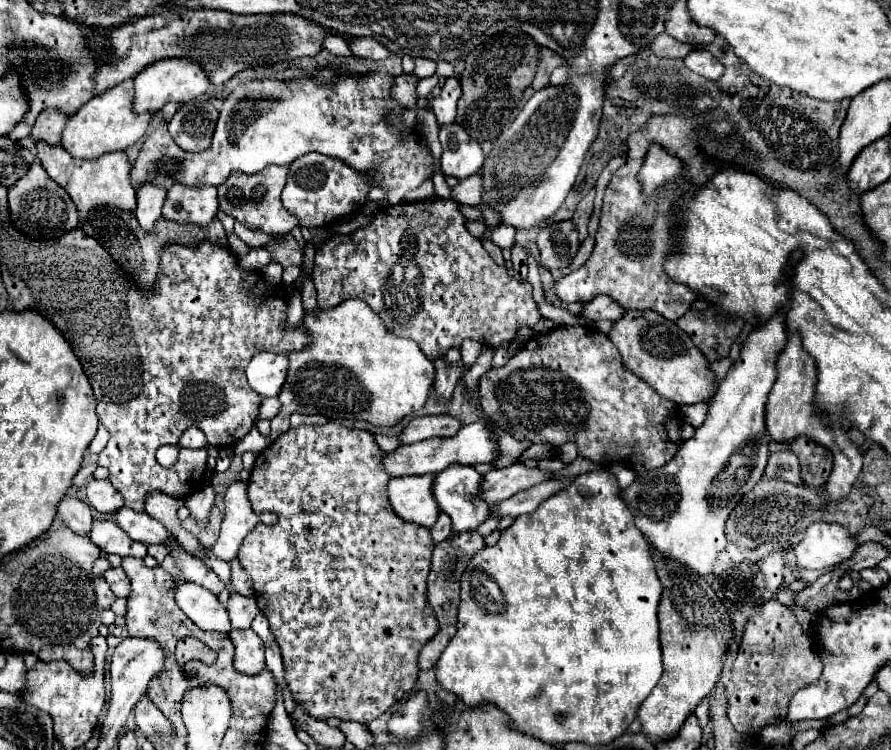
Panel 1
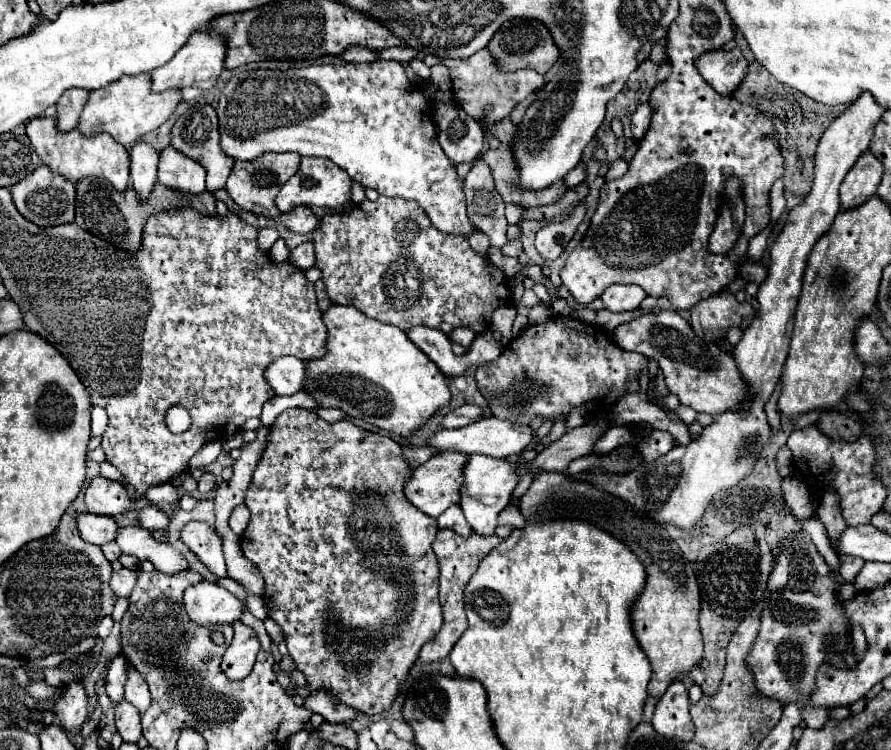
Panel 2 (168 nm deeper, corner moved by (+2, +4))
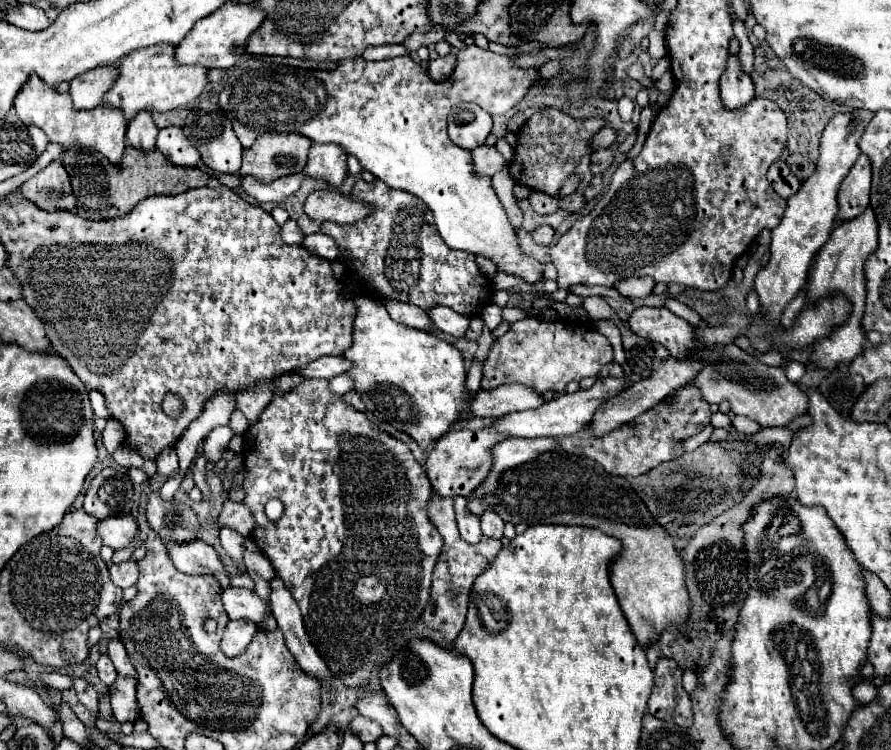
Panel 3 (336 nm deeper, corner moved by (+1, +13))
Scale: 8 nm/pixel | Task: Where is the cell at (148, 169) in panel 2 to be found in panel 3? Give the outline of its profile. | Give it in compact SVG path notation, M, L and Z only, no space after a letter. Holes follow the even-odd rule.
M140 111L128 121L126 143L134 145L134 147L142 147L144 151L148 151L148 149L154 149L156 135L158 135L158 127L154 125L152 115L148 111Z

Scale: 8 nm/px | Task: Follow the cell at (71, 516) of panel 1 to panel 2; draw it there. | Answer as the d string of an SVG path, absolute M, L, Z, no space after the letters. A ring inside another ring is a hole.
M81 512L77 514L77 530L83 540L103 546L113 540L113 534L117 532L117 524L115 524L115 518Z

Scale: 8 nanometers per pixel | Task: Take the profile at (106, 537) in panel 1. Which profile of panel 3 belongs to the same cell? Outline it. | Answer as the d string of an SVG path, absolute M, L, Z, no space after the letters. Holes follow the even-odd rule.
M196 539L182 545L168 543L166 549L178 571L186 575L214 575L222 589L230 587L230 573L224 569L222 559L212 545Z

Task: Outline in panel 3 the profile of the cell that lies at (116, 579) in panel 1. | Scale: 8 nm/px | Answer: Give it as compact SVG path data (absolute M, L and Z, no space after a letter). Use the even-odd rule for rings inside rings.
M126 561L126 563L120 563L120 565L112 565L110 567L110 579L120 589L136 585L136 581L138 581L138 565L136 565L136 561Z

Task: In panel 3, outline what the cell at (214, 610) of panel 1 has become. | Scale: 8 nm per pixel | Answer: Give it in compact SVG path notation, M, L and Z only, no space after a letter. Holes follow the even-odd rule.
M228 587L222 591L222 601L230 619L248 619L256 625L262 625L262 621L270 615L268 601L248 589Z

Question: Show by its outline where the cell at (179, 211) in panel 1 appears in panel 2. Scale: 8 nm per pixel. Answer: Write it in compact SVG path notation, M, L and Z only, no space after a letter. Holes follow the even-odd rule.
M173 146L163 148L159 160L159 182L171 190L181 190L187 194L205 192L205 170L191 158L173 150Z

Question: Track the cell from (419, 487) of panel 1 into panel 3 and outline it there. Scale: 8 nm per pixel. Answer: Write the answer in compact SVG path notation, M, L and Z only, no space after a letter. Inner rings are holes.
M458 429L458 431L450 431L448 435L444 435L434 449L428 455L426 461L426 475L432 483L432 487L438 491L438 495L442 497L466 497L470 495L490 473L492 469L492 447L498 445L500 441L504 441L508 435L496 429L478 429L478 431L470 431L470 429Z

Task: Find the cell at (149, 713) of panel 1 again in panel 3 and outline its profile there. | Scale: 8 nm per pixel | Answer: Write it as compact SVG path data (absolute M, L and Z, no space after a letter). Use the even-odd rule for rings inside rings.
M114 637L114 639L108 641L106 653L112 659L112 663L114 663L114 667L116 667L116 671L120 675L124 675L124 677L136 677L136 669L130 663L130 659L126 655L126 649L124 649L124 645L122 645L122 641L118 637Z

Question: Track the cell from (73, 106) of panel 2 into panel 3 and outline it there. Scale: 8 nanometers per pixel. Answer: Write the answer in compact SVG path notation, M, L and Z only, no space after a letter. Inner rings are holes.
M118 63L98 65L98 69L74 77L74 81L70 81L70 95L74 99L74 107L78 111L98 107L106 91L110 91L110 87L114 85L116 77L118 77Z

